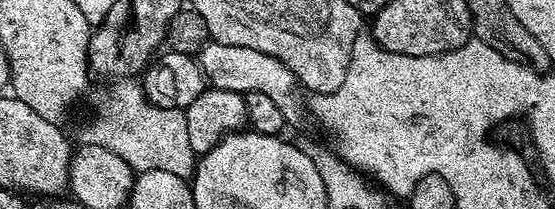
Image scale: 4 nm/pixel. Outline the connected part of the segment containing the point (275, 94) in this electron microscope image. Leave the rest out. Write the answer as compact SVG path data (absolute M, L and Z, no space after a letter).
M211 41L198 52L196 58L202 78L210 87L228 89L241 95L265 93L280 108L280 113L284 113L284 121L290 129L300 126L302 118L307 118L308 103L305 98L302 100L303 88L292 69L276 57L268 57L268 53L260 53L260 49L248 49L244 45L224 45Z

